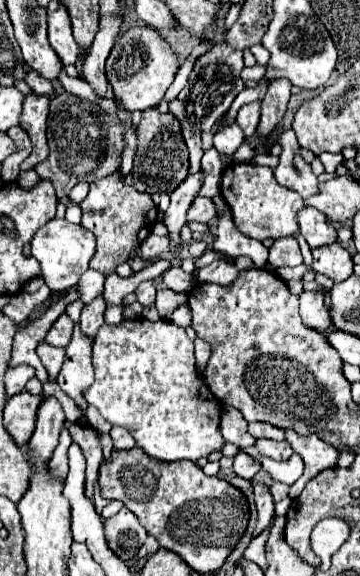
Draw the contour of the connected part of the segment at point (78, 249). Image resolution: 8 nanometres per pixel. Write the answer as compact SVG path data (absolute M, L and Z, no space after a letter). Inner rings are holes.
M51 219L37 231L31 241L31 253L41 263L43 281L51 291L61 291L77 285L79 277L89 269L89 261L95 255L95 235L87 231L83 225L73 225L67 219Z

